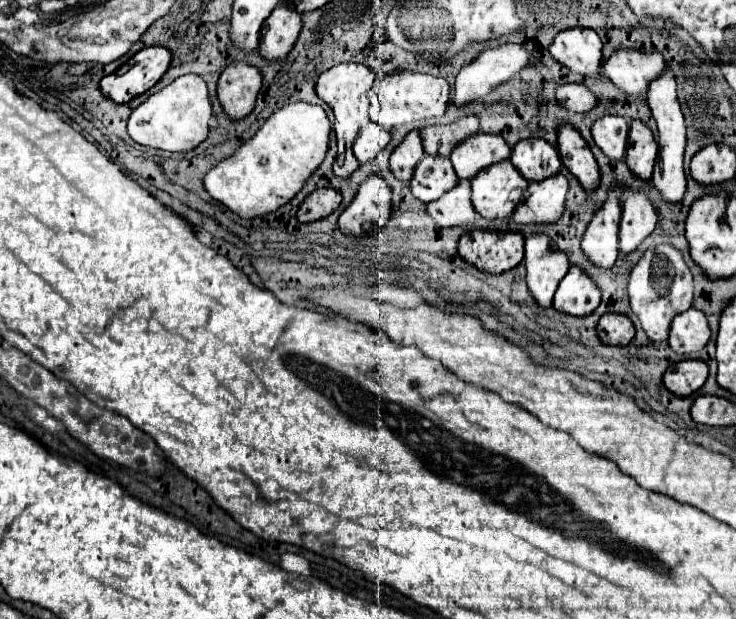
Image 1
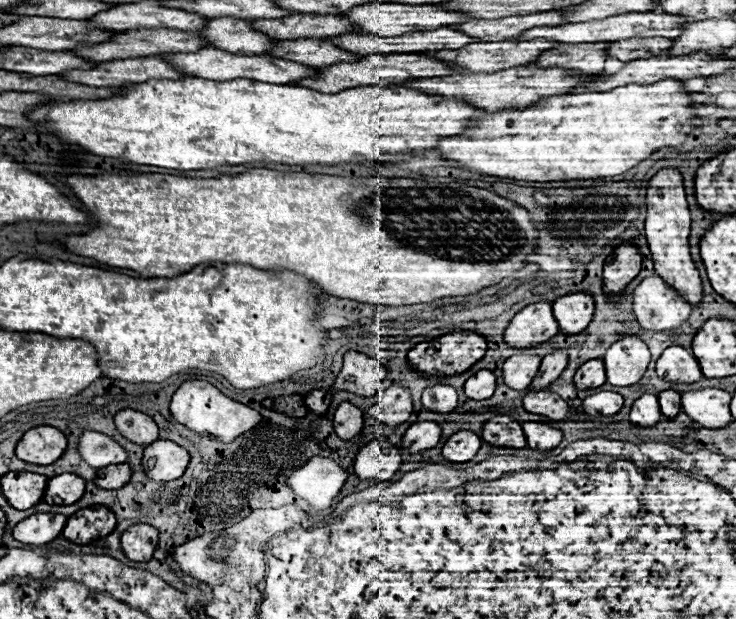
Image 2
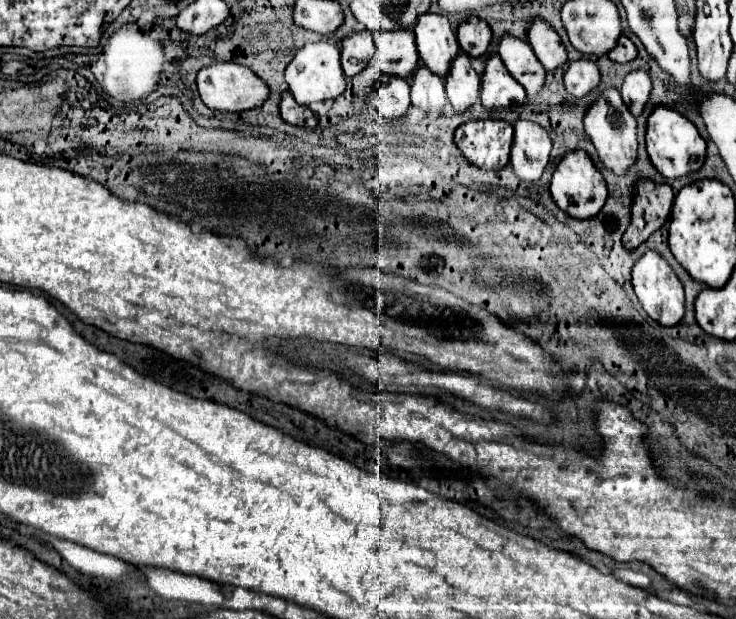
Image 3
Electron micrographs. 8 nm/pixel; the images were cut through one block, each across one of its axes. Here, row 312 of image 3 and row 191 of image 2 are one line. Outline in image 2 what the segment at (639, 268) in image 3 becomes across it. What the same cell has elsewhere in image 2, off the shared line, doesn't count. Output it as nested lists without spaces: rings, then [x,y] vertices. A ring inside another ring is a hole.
[[[674,168],[660,170],[646,188],[646,202],[648,202],[646,238],[652,252],[654,270],[666,284],[672,284],[672,288],[676,288],[676,292],[680,292],[688,300],[688,304],[692,306],[700,304],[700,274],[690,256],[690,246],[688,246],[690,210],[682,186],[682,176],[678,174],[678,170]]]

